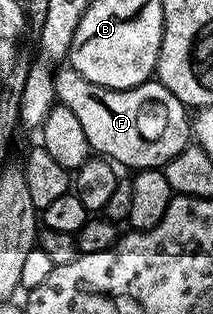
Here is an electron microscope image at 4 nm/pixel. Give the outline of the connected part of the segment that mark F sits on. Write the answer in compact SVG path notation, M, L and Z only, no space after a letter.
M60 67L55 70L53 80L58 104L69 107L69 111L77 115L92 150L110 159L116 166L128 165L131 171L162 169L174 157L181 155L187 145L192 144L193 121L189 116L188 106L183 105L181 99L177 99L177 95L173 95L173 91L169 91L169 87L165 87L157 79L146 81L132 89L110 89L97 83L89 83L89 79L82 77L76 69Z

